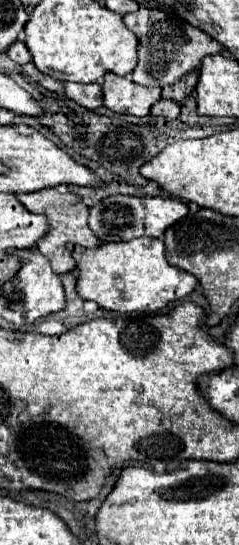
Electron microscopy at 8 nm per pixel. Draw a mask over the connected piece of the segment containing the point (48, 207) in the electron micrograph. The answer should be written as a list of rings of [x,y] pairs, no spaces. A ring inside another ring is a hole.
[[[46,188],[46,190],[40,190],[40,192],[30,192],[30,194],[16,194],[16,198],[28,208],[28,212],[32,214],[44,214],[48,218],[48,232],[42,240],[36,242],[36,248],[40,254],[44,254],[50,264],[52,264],[52,270],[56,274],[66,274],[70,272],[72,268],[76,268],[76,262],[72,260],[70,252],[66,250],[66,244],[68,242],[74,242],[74,244],[80,244],[80,246],[86,246],[86,248],[96,248],[100,244],[100,240],[96,236],[92,236],[92,230],[88,228],[86,220],[88,220],[88,206],[82,204],[80,196],[72,194],[72,192],[64,192],[60,188]]]

